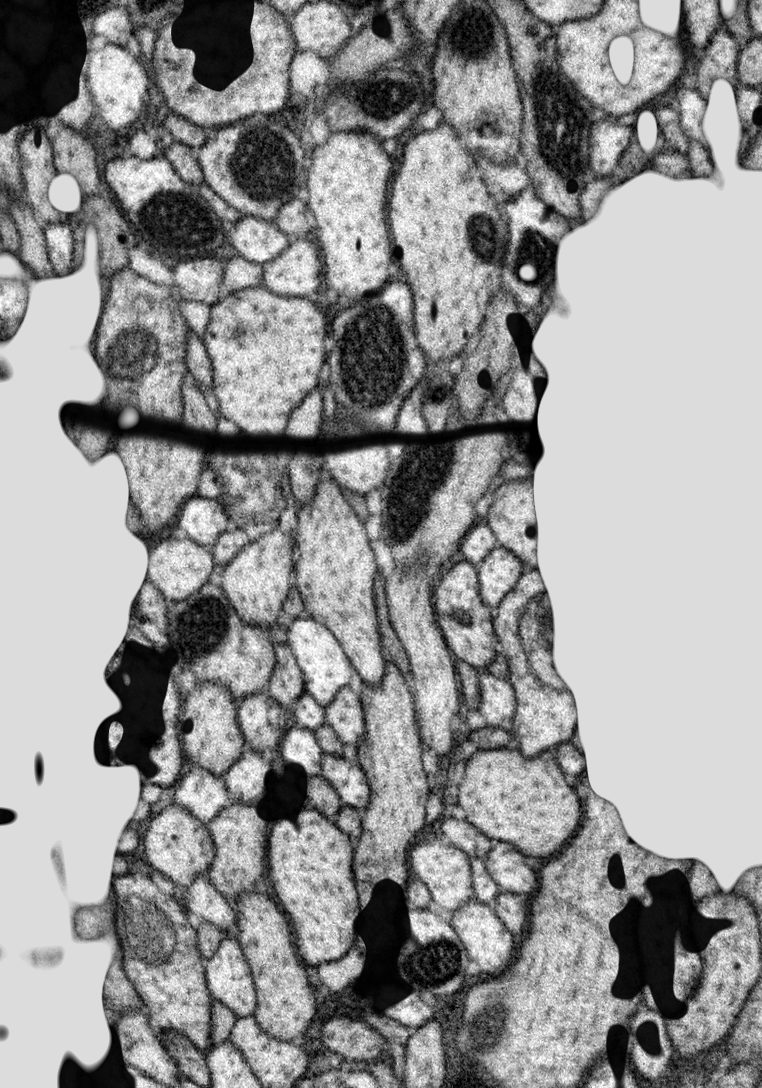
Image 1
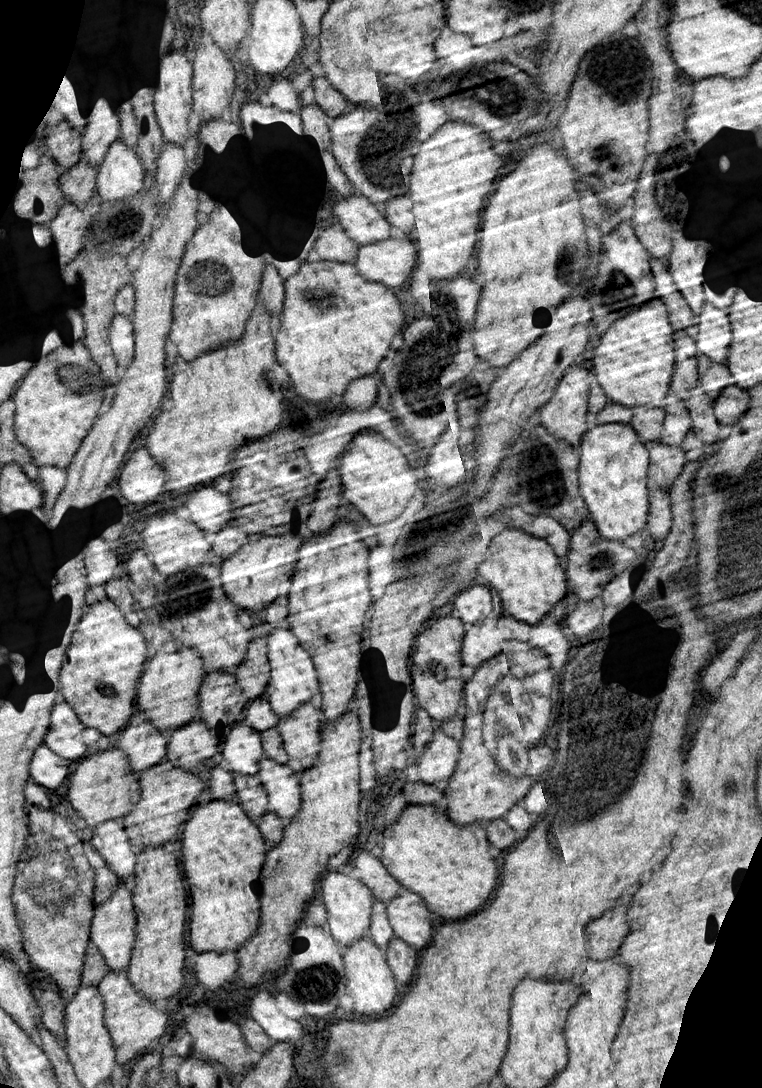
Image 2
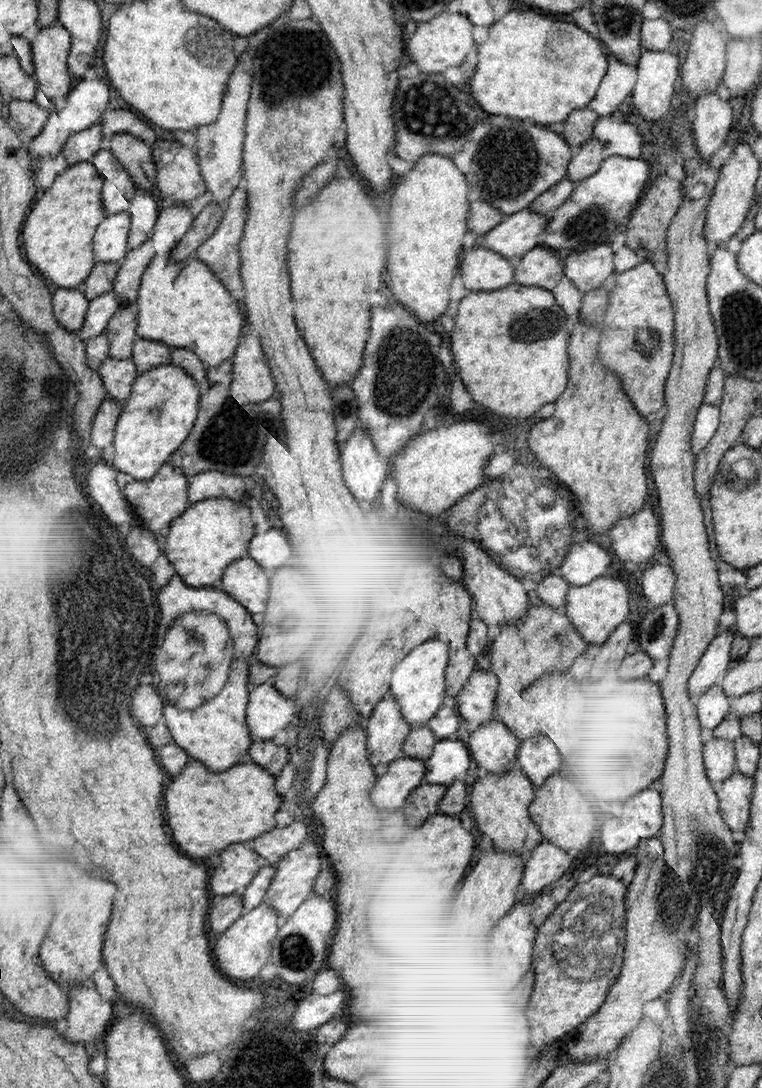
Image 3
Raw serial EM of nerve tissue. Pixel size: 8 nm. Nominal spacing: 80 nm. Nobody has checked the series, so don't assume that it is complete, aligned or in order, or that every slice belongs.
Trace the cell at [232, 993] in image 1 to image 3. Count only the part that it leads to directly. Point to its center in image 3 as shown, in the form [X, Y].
[509, 944]

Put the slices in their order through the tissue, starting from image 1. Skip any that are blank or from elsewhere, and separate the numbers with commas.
1, 2, 3

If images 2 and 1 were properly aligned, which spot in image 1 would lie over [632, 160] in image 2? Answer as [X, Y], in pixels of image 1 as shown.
[514, 125]

